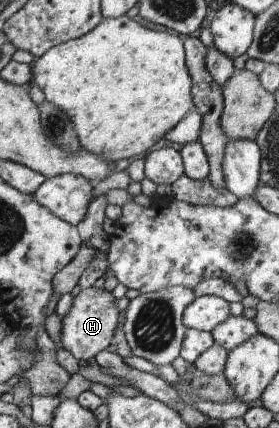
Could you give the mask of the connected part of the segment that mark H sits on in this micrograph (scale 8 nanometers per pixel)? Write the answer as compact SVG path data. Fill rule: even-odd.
M90 287L81 290L74 296L69 311L63 315L60 344L81 363L87 363L91 357L113 343L113 334L119 323L122 304L113 297L111 292L103 288Z

